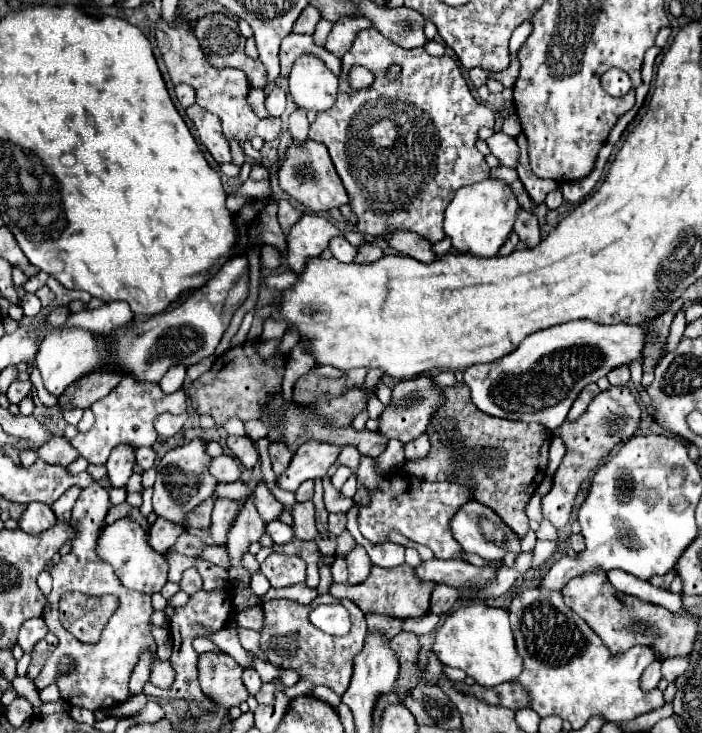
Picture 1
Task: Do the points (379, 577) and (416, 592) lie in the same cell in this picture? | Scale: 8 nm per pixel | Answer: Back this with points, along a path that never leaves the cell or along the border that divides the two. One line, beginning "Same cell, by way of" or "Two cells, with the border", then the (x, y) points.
Same cell, by way of (401, 580)

